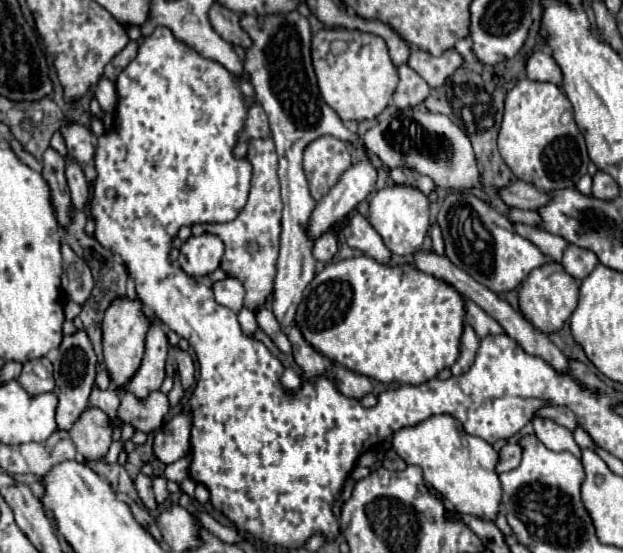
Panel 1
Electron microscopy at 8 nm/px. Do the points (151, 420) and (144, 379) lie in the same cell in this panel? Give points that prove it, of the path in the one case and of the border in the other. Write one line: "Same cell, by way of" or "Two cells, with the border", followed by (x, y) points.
Two cells, with the border (128, 389), (131, 390), (131, 392), (133, 392), (133, 394), (135, 394), (137, 398), (146, 398), (151, 392), (159, 391)

